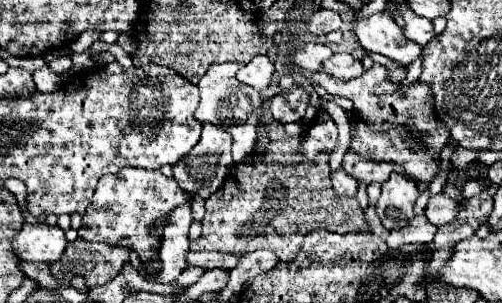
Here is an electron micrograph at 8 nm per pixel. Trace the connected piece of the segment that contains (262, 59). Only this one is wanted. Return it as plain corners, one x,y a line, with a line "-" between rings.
266,54
254,56
248,64
244,64
238,70
238,80
244,84
250,84
252,88
256,88
258,92
262,92
270,82
272,82
272,74
274,74
274,66
268,60

